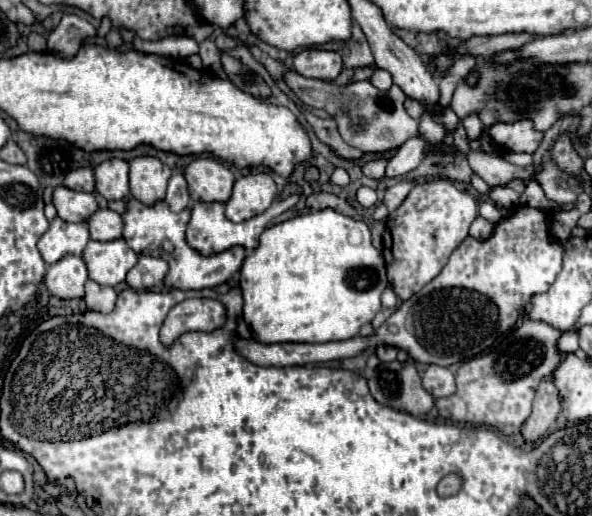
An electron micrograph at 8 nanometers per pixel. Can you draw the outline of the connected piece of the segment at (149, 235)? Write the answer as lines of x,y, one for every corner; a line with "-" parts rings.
129,198
127,212
123,214
123,222
125,222
123,238
137,254
159,256
169,264
165,286
179,288
179,290
203,290
203,288
215,288
219,284
225,284
241,268
245,250
241,246
235,246
217,256
201,256
199,252
189,248
185,242
185,228
187,228
189,216
191,216
189,210
171,212
165,202
145,206
139,200

